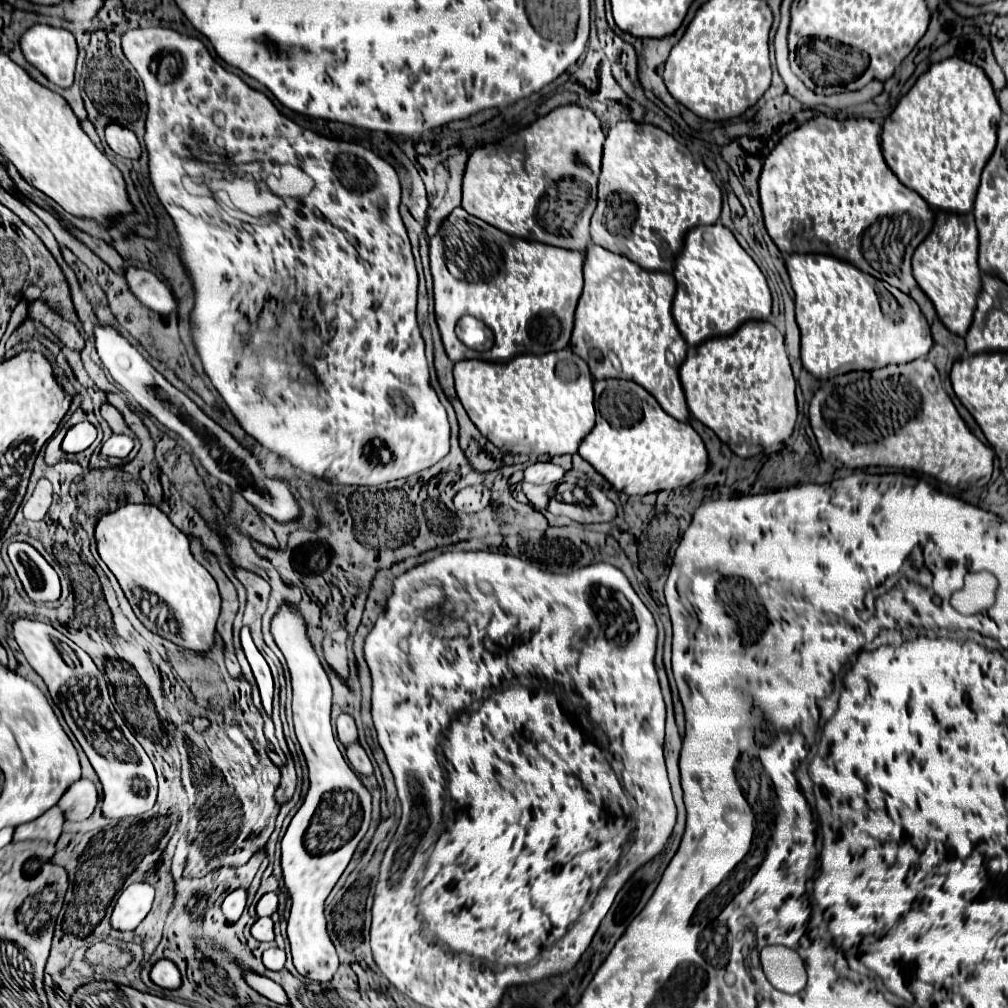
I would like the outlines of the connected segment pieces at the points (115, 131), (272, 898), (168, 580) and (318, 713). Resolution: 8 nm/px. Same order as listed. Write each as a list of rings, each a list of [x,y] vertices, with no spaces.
[[[110,123],[106,127],[106,143],[120,157],[126,157],[126,159],[140,157],[140,143],[136,135],[118,123]]]
[[[266,893],[258,905],[256,905],[258,917],[272,917],[278,911],[278,895],[276,893]]]
[[[124,505],[104,515],[96,525],[98,553],[120,581],[126,595],[134,587],[154,593],[166,603],[180,623],[178,645],[206,653],[216,641],[216,621],[222,609],[222,595],[214,577],[194,559],[188,537],[154,505]]]
[[[282,603],[278,609],[278,615],[272,619],[272,637],[280,651],[286,657],[286,663],[290,667],[292,675],[292,711],[294,711],[294,727],[296,727],[296,737],[302,747],[302,753],[308,763],[308,775],[310,775],[310,789],[304,797],[302,807],[294,815],[290,827],[286,829],[282,837],[282,871],[284,871],[284,883],[288,887],[288,895],[292,899],[292,911],[288,917],[288,939],[292,947],[292,959],[296,971],[312,981],[318,983],[328,983],[332,981],[334,973],[338,971],[340,959],[336,953],[334,943],[330,941],[328,929],[326,929],[326,917],[324,917],[324,901],[342,877],[344,869],[352,861],[352,855],[356,853],[360,841],[366,837],[370,821],[372,821],[372,795],[366,789],[366,785],[358,779],[358,775],[348,767],[346,759],[342,757],[334,729],[332,729],[332,685],[324,667],[322,657],[316,653],[312,639],[308,635],[308,621],[300,613],[298,603]]]

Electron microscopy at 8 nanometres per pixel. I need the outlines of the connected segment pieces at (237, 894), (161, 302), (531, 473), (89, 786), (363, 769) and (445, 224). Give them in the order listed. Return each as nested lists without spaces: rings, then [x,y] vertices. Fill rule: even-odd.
[[[236,889],[236,891],[232,891],[232,893],[224,899],[224,903],[222,903],[222,913],[226,915],[226,919],[228,919],[230,923],[234,923],[234,921],[240,919],[240,915],[242,915],[244,909],[246,909],[246,899],[248,899],[248,891],[246,891],[246,889]]]
[[[124,267],[122,277],[130,289],[130,293],[146,307],[158,311],[160,315],[168,315],[176,311],[176,301],[166,289],[166,285],[150,271],[138,267]]]
[[[538,461],[530,467],[526,467],[524,471],[524,482],[530,481],[530,483],[554,483],[554,481],[560,481],[564,475],[564,469],[550,463],[550,461]]]
[[[80,779],[64,793],[58,807],[66,811],[68,821],[86,821],[92,817],[98,803],[100,803],[100,793],[96,791],[94,783],[88,779]]]
[[[356,741],[356,743],[350,743],[346,747],[346,759],[350,763],[350,767],[356,771],[356,773],[362,773],[362,775],[372,775],[374,769],[372,769],[372,761],[370,757],[366,755],[364,747]]]
[[[456,207],[440,225],[438,233],[430,239],[430,267],[434,275],[434,309],[436,321],[442,333],[444,349],[456,363],[462,359],[484,359],[484,361],[508,361],[522,353],[544,355],[548,351],[560,351],[570,345],[574,311],[582,295],[582,263],[584,255],[562,247],[544,245],[538,241],[524,241],[510,237],[504,231],[470,217],[462,207]],[[464,315],[482,319],[494,331],[494,347],[488,353],[476,353],[468,349],[456,337],[456,321]]]

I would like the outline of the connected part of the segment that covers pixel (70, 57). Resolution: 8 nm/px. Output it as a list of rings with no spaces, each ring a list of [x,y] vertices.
[[[34,25],[22,35],[20,47],[28,63],[38,67],[54,85],[70,87],[74,83],[78,49],[70,31]]]

